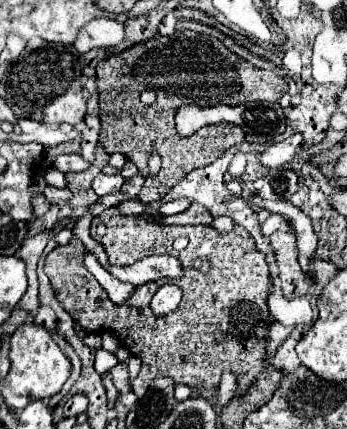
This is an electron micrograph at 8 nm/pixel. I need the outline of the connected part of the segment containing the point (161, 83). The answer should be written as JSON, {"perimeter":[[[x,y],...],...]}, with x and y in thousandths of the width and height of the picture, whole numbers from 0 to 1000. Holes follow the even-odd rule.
{"perimeter":[[[550,70],[435,89],[291,140],[280,149],[280,200],[291,256],[285,336],[308,359],[354,359],[401,392],[401,406],[424,415],[401,452],[401,466],[418,476],[464,466],[533,406],[620,378],[648,350],[706,326],[689,294],[648,284],[573,298],[562,312],[522,322],[504,308],[499,284],[522,247],[689,247],[723,233],[804,233],[833,210],[827,186],[804,172],[746,163],[683,126],[660,121],[637,93]],[[412,210],[447,210],[452,238],[441,247],[412,247],[401,238],[401,219]],[[441,350],[452,350],[470,368],[470,387],[447,415],[424,396],[424,368]]]}

